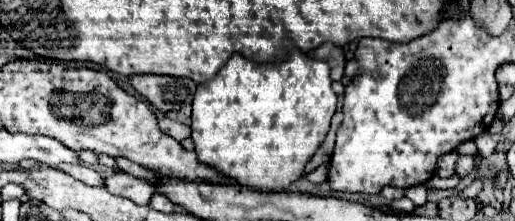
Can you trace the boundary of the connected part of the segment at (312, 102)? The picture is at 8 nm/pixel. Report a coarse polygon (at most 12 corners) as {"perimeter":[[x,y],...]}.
{"perimeter":[[233,55],[193,97],[199,163],[289,189],[329,133],[329,65]]}

